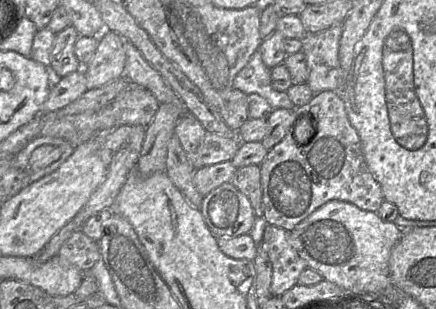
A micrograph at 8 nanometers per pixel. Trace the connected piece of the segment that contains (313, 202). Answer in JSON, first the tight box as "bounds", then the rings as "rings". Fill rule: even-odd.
{"bounds":[260,91,384,232],"rings":[[[333,91],[320,92],[314,95],[308,104],[296,107],[295,112],[298,118],[307,115],[312,119],[315,135],[308,144],[299,145],[294,139],[294,126],[290,127],[286,136],[268,151],[260,164],[263,217],[268,225],[290,232],[316,209],[331,200],[349,202],[360,209],[377,212],[384,201],[382,189],[367,166],[360,137],[348,119],[339,94]]]}

